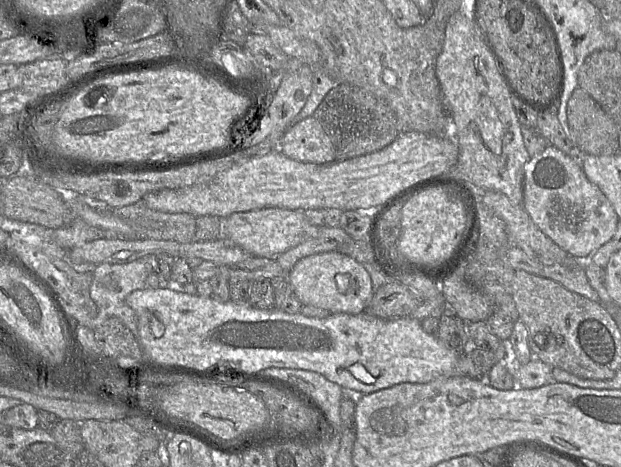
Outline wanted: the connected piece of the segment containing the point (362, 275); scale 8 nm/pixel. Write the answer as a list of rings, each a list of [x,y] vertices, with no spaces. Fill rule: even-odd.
[[[335,251],[300,259],[288,272],[286,279],[302,305],[321,308],[331,314],[362,314],[374,294],[370,273],[364,266],[352,257]]]

